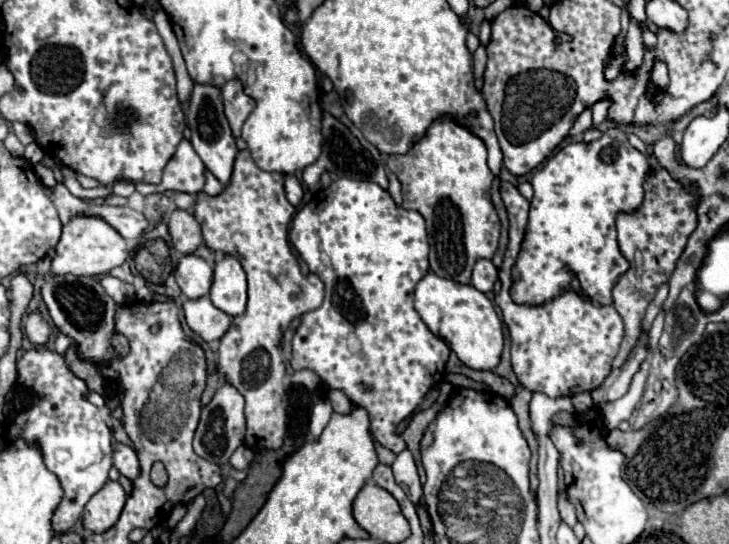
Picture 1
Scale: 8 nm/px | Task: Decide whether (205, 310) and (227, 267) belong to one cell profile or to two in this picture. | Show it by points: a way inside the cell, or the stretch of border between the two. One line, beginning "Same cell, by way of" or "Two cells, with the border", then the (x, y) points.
Two cells, with the border (209, 297), (212, 301), (212, 304), (214, 304), (214, 306), (216, 306), (218, 310), (226, 312), (226, 314), (232, 316), (233, 319)

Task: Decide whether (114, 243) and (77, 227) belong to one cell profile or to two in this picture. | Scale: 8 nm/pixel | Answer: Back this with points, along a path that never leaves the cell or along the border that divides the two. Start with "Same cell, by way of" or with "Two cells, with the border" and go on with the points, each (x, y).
Same cell, by way of (96, 232)

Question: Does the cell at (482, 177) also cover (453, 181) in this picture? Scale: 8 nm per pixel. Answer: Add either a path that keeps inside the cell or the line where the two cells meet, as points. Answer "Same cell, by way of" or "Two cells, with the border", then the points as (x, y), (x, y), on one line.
Same cell, by way of (468, 178)

